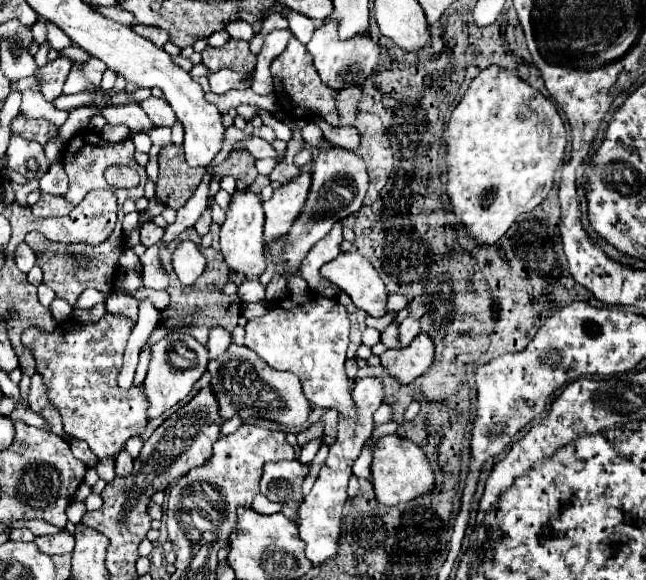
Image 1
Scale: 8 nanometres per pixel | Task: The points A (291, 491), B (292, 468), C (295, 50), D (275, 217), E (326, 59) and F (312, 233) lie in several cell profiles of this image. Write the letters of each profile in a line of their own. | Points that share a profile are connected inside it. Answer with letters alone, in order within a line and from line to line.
A B
C
D
E
F

